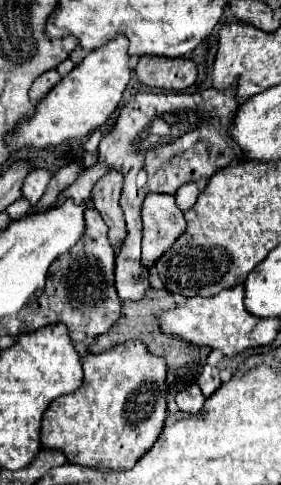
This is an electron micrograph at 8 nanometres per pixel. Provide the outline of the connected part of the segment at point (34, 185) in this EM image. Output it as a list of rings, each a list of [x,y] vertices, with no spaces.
[[[32,170],[32,172],[28,172],[28,176],[22,182],[22,198],[36,204],[44,194],[44,190],[46,190],[46,186],[50,182],[50,176],[52,174],[48,170]]]

